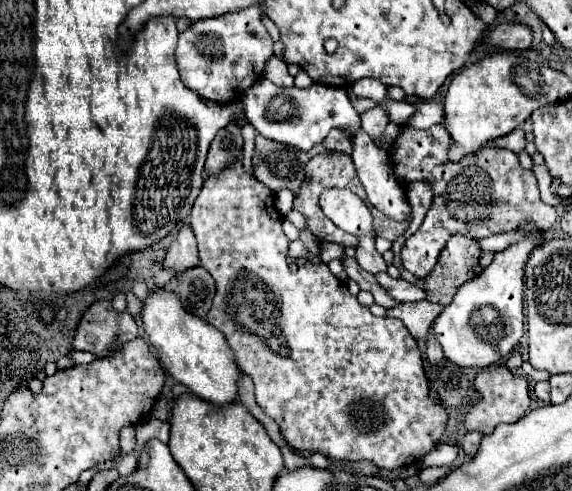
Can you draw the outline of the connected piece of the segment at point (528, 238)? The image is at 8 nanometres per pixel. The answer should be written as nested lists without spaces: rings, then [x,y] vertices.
[[[525,222],[517,230],[523,234],[523,238],[519,242],[507,246],[505,250],[497,252],[493,262],[479,276],[465,282],[465,286],[461,286],[457,290],[453,302],[449,306],[445,306],[445,310],[439,314],[439,318],[433,324],[435,336],[437,336],[439,344],[443,346],[445,356],[459,366],[487,368],[487,366],[499,362],[501,358],[505,358],[523,336],[523,276],[525,276],[525,264],[527,264],[533,248],[539,246],[537,236],[541,234],[541,230],[533,222]]]

